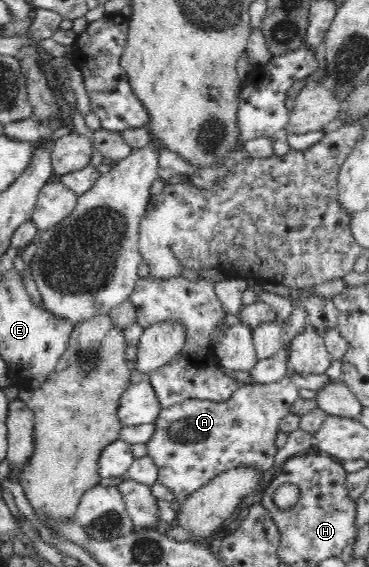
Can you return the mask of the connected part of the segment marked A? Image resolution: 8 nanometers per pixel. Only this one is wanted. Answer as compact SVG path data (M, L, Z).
M292 373L276 383L246 384L240 387L231 399L224 402L208 401L206 399L188 399L183 403L172 405L162 410L155 420L155 433L147 445L147 454L158 466L157 483L164 485L180 503L184 503L202 487L212 482L217 475L238 466L252 466L260 472L269 474L277 454L276 437L279 434L280 423L291 413L290 405L300 397L300 389L315 391L318 394L333 380L328 375L305 375Z

